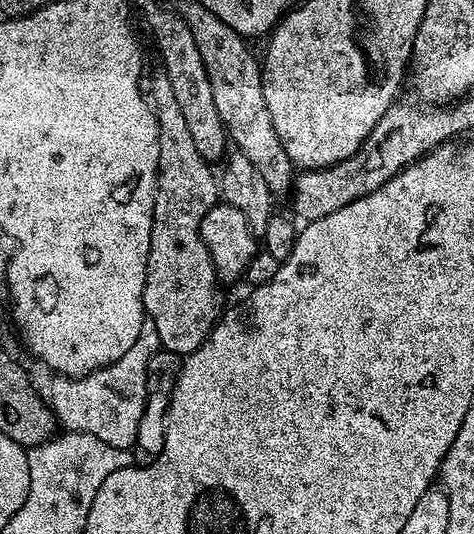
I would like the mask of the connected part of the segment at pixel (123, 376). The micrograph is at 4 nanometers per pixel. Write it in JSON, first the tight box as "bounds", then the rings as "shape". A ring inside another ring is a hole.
{"bounds":[47,318,159,450],"shape":[[[145,318],[135,344],[115,363],[81,378],[56,376],[47,399],[58,424],[70,432],[95,435],[108,446],[130,450],[136,444],[146,401],[147,363],[159,348],[155,323]]]}

